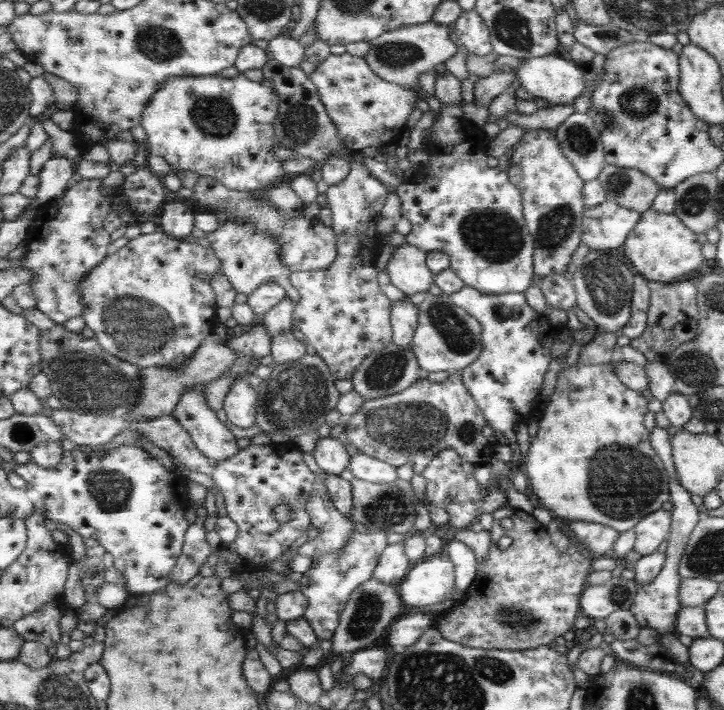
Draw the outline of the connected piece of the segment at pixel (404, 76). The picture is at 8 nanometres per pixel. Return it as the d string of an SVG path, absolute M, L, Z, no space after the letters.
M436 21L392 30L374 40L371 48L372 52L368 54L368 60L374 66L374 71L388 82L408 85L408 87L418 85L420 74L437 70L438 65L448 62L457 52L452 26Z

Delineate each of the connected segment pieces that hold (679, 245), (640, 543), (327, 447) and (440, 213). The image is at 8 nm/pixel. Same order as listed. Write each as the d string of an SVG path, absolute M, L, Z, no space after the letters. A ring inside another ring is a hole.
M652 208L640 213L638 224L635 224L634 230L630 230L623 246L625 261L632 263L634 272L648 283L666 285L679 282L682 276L695 271L705 260L702 245L693 230L684 225L675 213L666 214Z
M665 509L656 510L647 518L644 518L633 531L636 533L636 540L633 550L642 554L652 554L658 551L670 532L672 516L670 511Z
M332 437L320 438L312 452L319 466L330 474L340 475L350 469L352 457L344 444Z
M443 104L432 133L426 138L426 145L438 146L438 152L431 156L427 165L428 177L411 182L406 180L395 191L404 201L404 216L412 222L413 228L407 242L421 250L432 253L441 251L450 256L450 269L454 270L466 286L486 294L523 293L532 284L533 239L523 217L521 194L510 182L509 174L486 164L488 139L483 129L466 118L466 104Z

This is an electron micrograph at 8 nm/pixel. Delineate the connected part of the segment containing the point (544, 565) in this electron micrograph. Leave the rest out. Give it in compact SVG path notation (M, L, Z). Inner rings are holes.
M509 504L494 509L492 516L494 526L489 530L492 544L488 550L488 558L484 562L478 562L476 578L472 580L464 596L454 606L440 609L442 618L438 620L438 628L446 638L461 643L462 646L482 647L486 650L524 650L548 645L556 637L574 628L574 619L581 611L580 594L587 585L588 575L593 571L590 556L575 542L564 552L560 552L552 544L546 527L538 523L532 515ZM503 518L512 519L514 528L504 530L500 527L499 523ZM502 536L512 538L511 545L504 550L497 546Z

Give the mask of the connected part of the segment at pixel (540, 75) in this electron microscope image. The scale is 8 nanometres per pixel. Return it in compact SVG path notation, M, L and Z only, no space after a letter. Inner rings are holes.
M549 54L541 57L530 57L524 60L518 68L516 75L527 92L535 97L544 98L552 104L574 104L576 98L586 90L586 83L589 79L589 73L584 70L585 67L579 66L568 59L565 54Z

